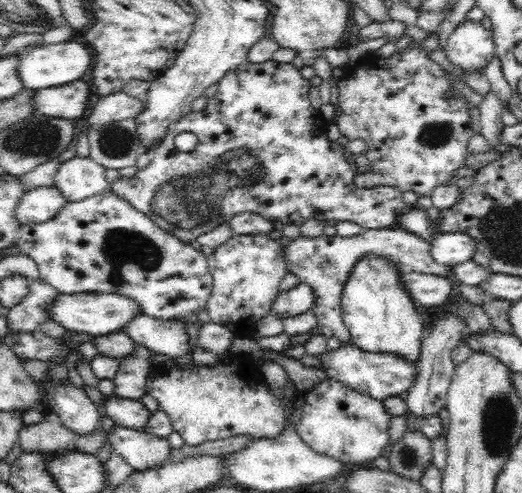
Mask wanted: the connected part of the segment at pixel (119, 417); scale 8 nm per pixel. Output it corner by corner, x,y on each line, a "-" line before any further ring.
114,393
102,395
102,399
97,410
102,419
109,419
116,427
141,430
149,419
149,410
139,400
123,399

